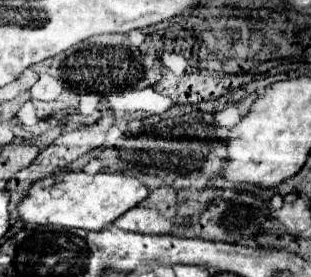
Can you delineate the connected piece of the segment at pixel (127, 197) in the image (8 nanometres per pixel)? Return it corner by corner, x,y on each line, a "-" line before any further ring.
66,172
60,176
46,176
42,180
36,180
28,188
28,194
20,200
18,214
22,222
30,224
60,224
66,228
104,230
146,196
148,188
134,176
106,172
90,176
84,172

